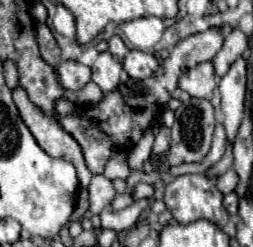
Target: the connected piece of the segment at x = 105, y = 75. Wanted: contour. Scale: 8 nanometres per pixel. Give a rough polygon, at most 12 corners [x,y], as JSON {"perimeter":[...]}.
{"perimeter":[[108,51],[92,65],[92,81],[110,93],[120,85],[122,63]]}

